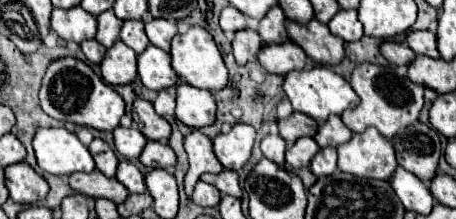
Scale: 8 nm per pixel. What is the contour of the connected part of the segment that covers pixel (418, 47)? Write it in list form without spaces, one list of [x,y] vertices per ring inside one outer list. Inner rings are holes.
[[[428,30],[410,32],[410,34],[408,34],[408,46],[410,46],[416,54],[426,54],[426,56],[430,56],[430,58],[440,58],[436,34],[432,34],[432,32],[428,32]]]

